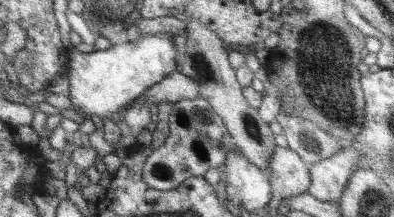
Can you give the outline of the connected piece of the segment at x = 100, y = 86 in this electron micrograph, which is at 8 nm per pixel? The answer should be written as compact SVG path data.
M145 35L137 41L127 41L121 45L111 45L103 51L77 53L71 51L65 67L65 81L69 85L69 101L73 107L85 111L81 117L99 115L99 119L113 117L123 107L131 105L141 93L145 93L151 85L163 81L167 75L177 71L177 61L183 59L175 49L173 37L169 35Z

